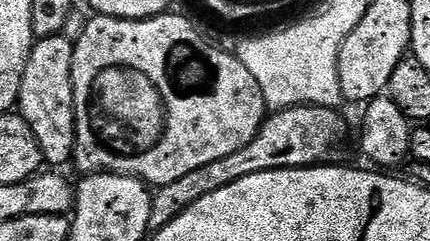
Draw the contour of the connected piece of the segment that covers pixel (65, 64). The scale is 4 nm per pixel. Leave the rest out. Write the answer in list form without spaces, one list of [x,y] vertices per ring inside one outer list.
[[[61,33],[33,42],[18,100],[18,113],[36,134],[40,152],[44,154],[44,163],[56,169],[60,169],[67,159],[69,162],[76,149],[76,106],[72,88],[74,43],[66,36],[67,34]]]

